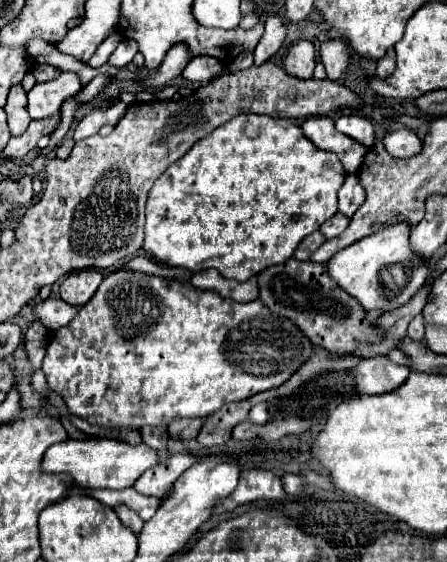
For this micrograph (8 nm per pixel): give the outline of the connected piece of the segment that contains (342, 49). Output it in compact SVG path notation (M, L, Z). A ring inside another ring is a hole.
M342 39L322 41L318 53L320 53L320 63L326 69L326 77L330 81L336 81L350 61L350 49L348 49L346 41L342 41Z

